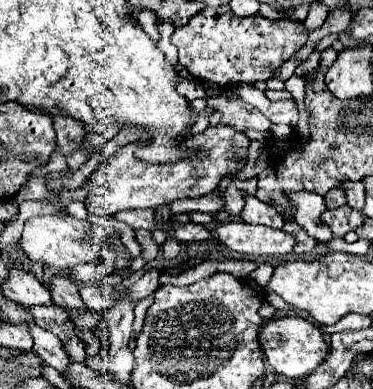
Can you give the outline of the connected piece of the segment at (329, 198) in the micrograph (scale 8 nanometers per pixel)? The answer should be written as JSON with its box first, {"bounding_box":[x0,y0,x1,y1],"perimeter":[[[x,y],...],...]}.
{"bounding_box":[324,187,346,209],"perimeter":[[[336,187],[336,189],[328,191],[328,193],[324,195],[324,199],[326,199],[326,207],[328,207],[328,209],[332,209],[332,207],[340,207],[340,205],[344,205],[344,203],[346,203],[342,187]]]}

